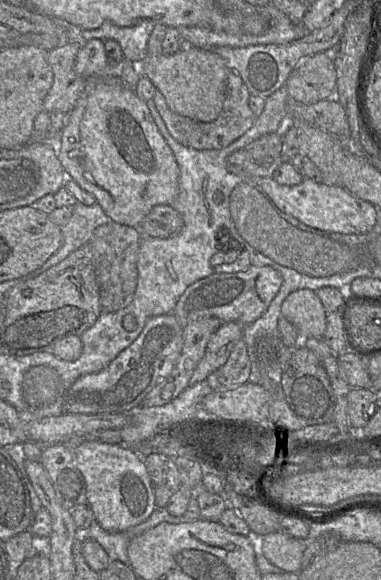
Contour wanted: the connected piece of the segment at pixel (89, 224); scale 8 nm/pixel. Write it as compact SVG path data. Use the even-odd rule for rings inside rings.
M81 202L74 205L74 211L68 222L61 227L63 244L60 249L53 254L41 267L33 272L18 278L33 279L49 268L57 265L69 254L81 246L87 244L95 229L101 225L107 224L112 220L105 214L101 206L97 203L86 206Z

